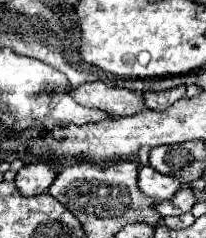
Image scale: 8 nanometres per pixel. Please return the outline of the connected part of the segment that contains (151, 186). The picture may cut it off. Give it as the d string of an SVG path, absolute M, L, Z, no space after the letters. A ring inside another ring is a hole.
M141 167L139 171L139 189L153 199L169 199L181 183L173 175L161 175L153 167Z

